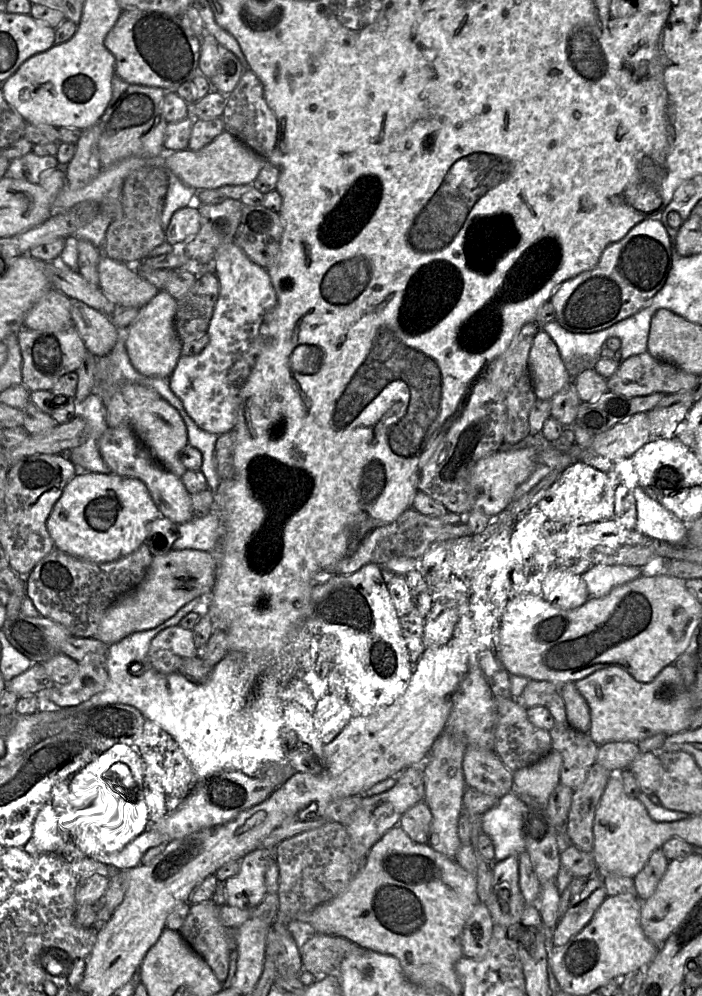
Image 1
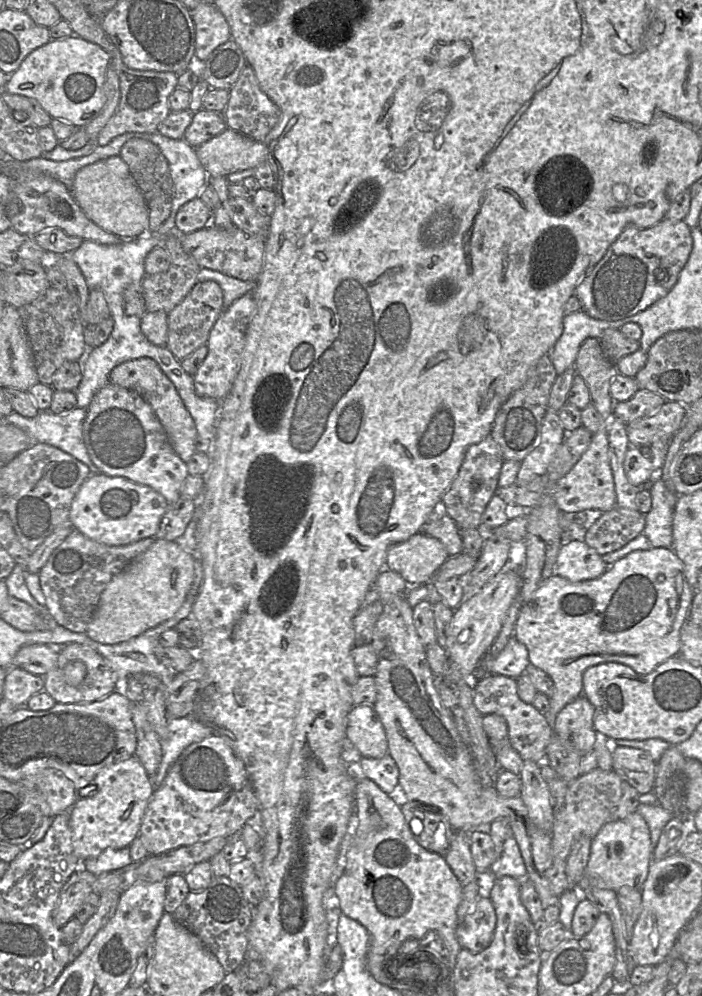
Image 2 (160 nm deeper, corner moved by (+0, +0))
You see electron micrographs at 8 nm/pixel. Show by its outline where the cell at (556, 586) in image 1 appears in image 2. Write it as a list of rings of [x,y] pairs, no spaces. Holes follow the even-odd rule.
[[[573,540],[564,543],[559,550],[555,575],[561,576],[572,583],[597,579],[609,566],[594,549],[584,541]]]

